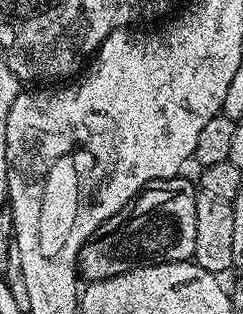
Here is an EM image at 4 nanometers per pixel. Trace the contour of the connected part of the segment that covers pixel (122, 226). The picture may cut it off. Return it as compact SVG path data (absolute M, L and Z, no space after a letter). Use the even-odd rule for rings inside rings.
M180 174L168 180L156 180L143 189L135 199L121 209L113 218L109 218L81 246L79 255L79 275L84 281L108 280L135 268L144 268L150 264L181 264L190 261L197 246L197 188L194 183Z

